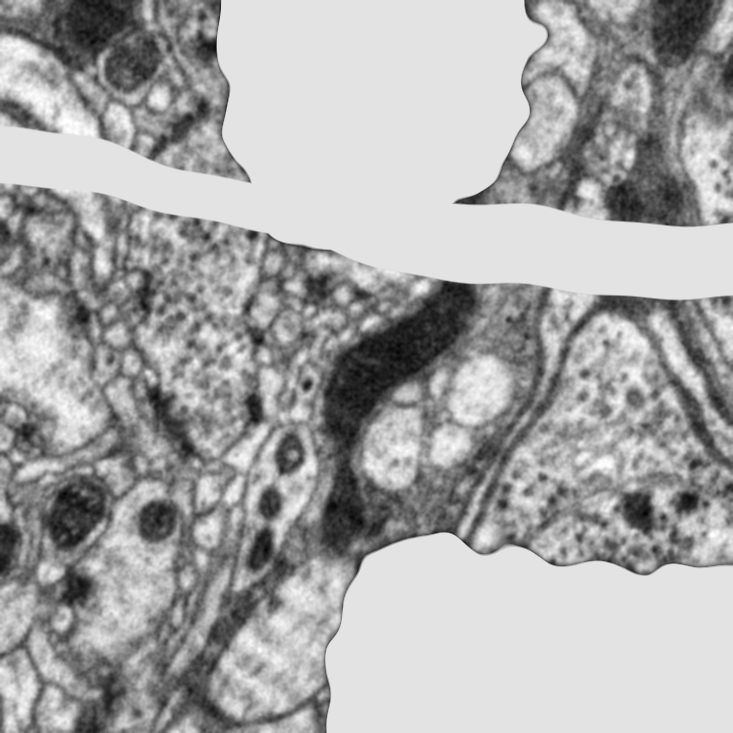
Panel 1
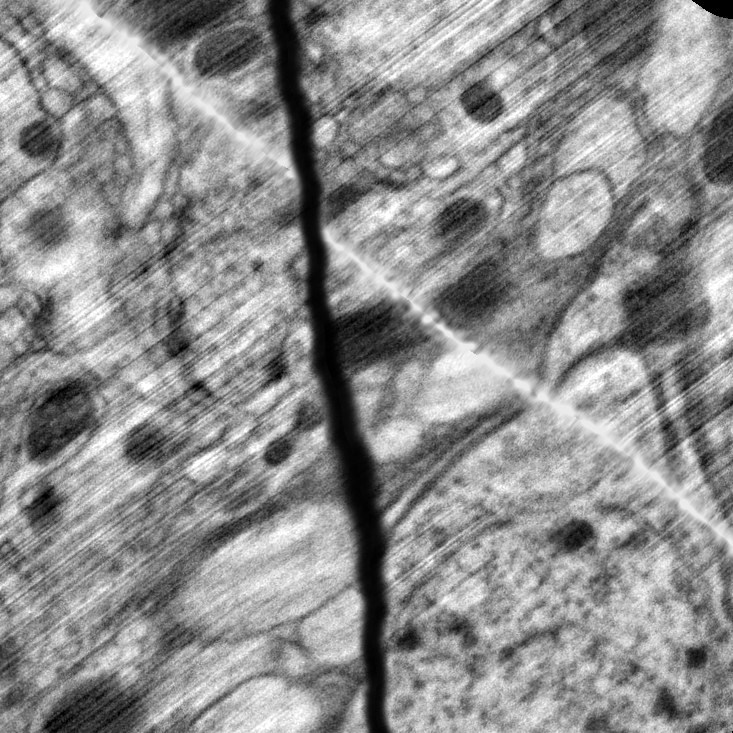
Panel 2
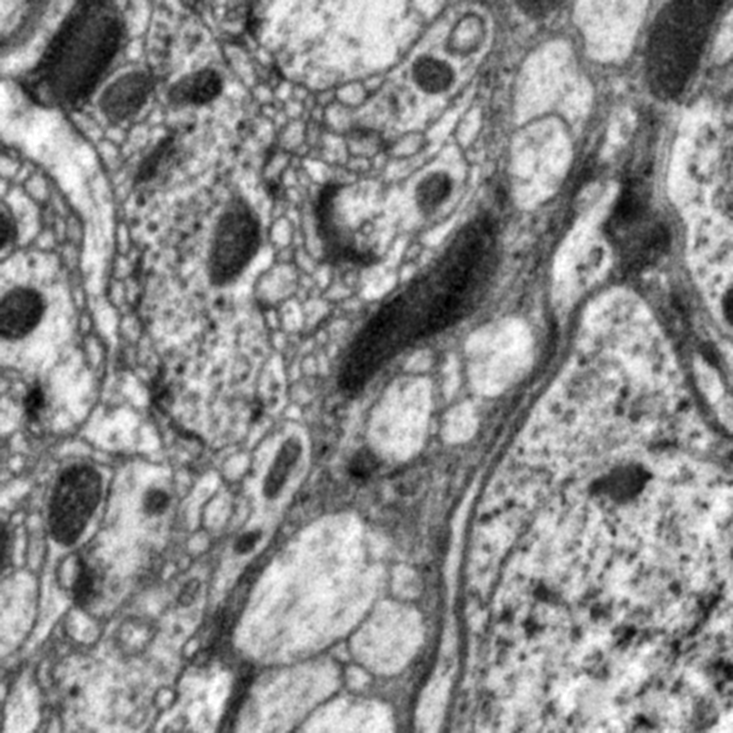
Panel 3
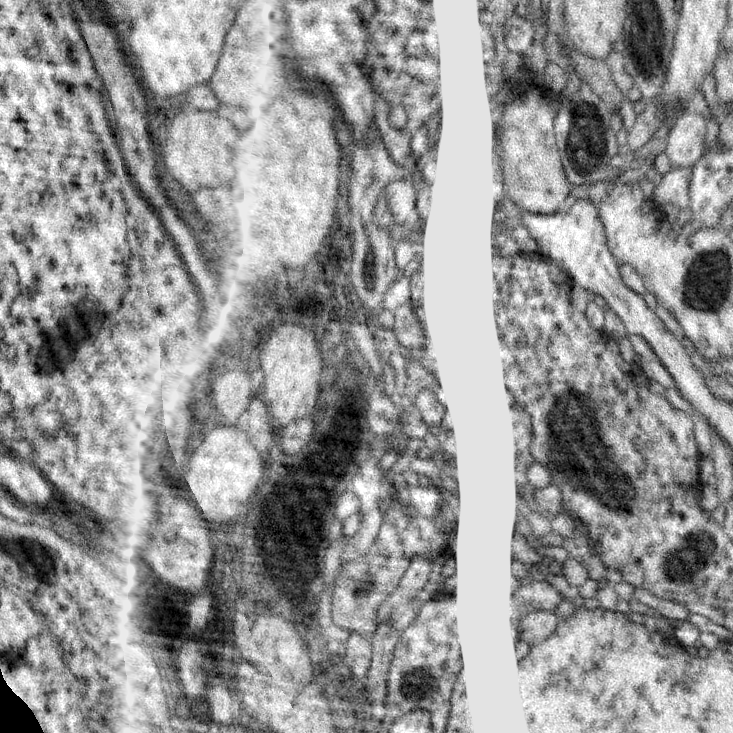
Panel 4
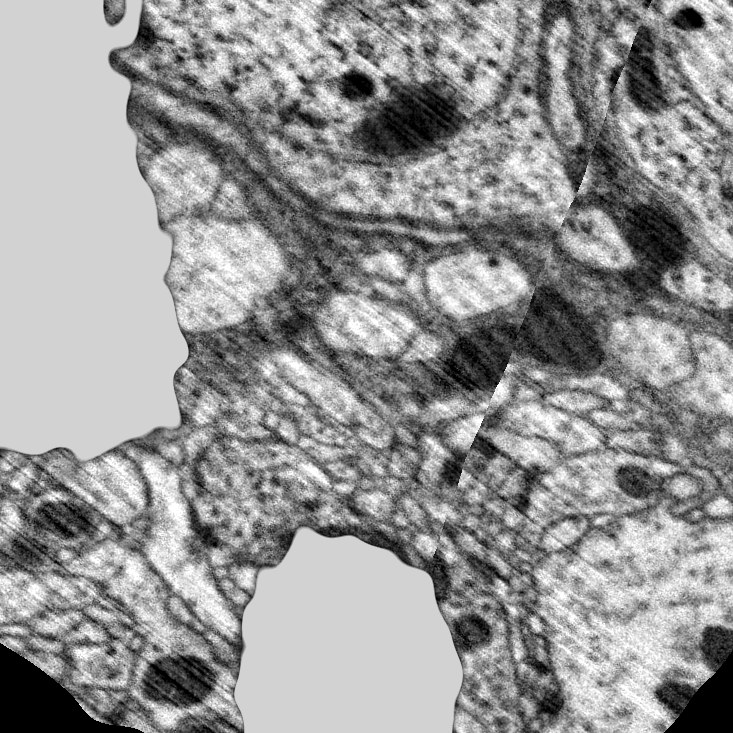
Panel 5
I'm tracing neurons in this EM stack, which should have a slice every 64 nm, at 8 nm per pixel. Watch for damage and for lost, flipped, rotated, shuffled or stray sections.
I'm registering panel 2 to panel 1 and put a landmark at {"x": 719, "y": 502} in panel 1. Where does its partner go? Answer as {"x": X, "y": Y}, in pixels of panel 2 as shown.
{"x": 669, "y": 547}

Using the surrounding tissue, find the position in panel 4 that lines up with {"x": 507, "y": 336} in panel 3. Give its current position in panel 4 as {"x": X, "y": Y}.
{"x": 228, "y": 490}

